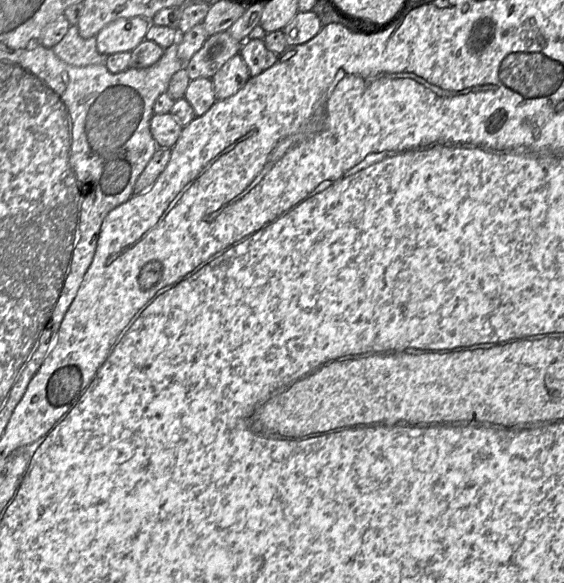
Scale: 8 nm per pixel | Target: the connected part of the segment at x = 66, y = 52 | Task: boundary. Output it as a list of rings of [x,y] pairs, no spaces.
[[[70,25],[66,35],[52,50],[62,61],[77,67],[106,65],[108,57],[98,51],[96,36],[81,37],[77,25]]]

